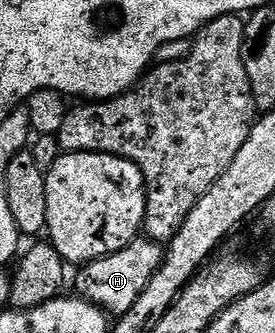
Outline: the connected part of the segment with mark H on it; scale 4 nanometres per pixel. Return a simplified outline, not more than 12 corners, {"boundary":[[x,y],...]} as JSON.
{"boundary":[[137,240],[82,266],[78,296],[128,313],[163,262],[164,246]]}

